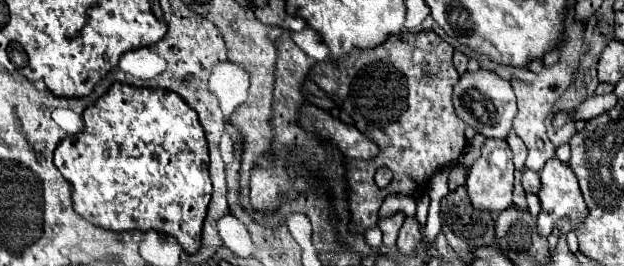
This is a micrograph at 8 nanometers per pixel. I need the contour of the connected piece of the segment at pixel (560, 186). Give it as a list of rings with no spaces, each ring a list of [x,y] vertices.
[[[557,157],[549,159],[541,169],[541,213],[537,217],[537,231],[543,237],[549,237],[555,219],[569,217],[573,223],[579,223],[587,217],[587,203],[583,201],[579,183],[571,167]]]

